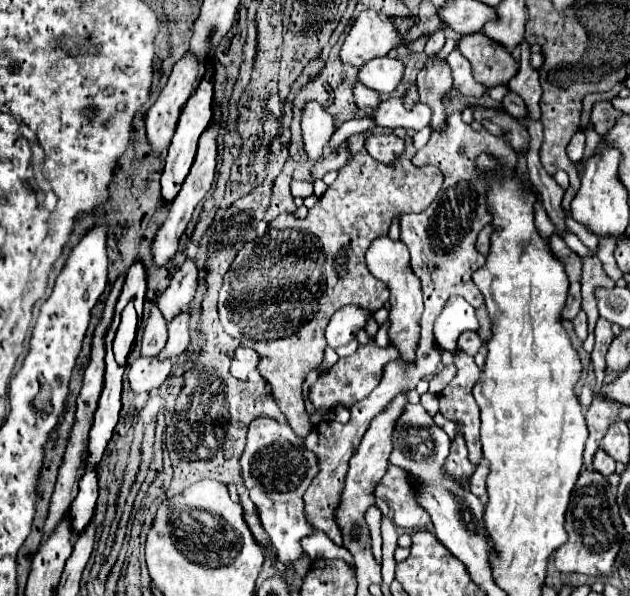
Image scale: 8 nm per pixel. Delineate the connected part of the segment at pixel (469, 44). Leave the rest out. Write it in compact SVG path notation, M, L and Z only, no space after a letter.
M484 34L462 36L458 50L472 64L476 82L484 84L488 90L508 84L518 74L518 60L502 44L486 38Z

